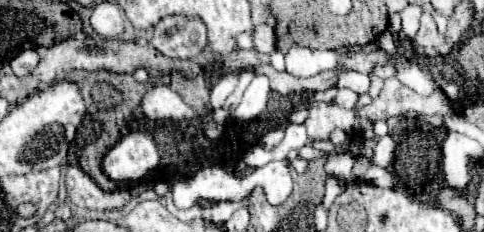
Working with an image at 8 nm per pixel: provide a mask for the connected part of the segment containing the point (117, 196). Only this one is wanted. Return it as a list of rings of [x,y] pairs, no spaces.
[[[69,165],[65,169],[65,187],[67,197],[73,205],[83,209],[95,209],[95,211],[111,211],[111,209],[123,209],[131,201],[131,193],[127,189],[105,193],[99,189],[99,185],[81,169]]]

